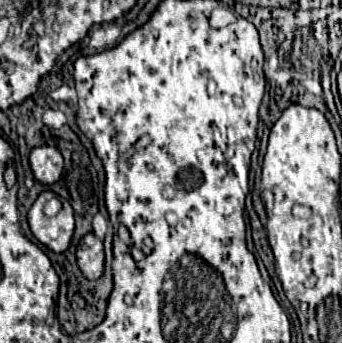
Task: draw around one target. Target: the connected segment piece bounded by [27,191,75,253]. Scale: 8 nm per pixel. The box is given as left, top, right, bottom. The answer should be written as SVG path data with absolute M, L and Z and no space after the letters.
M43 191L33 203L27 219L29 219L31 233L39 239L39 243L43 243L53 253L65 253L69 249L73 229L75 229L73 209L67 201L63 201L63 209L55 217L47 217L43 213L43 207L51 197L53 197L51 191Z

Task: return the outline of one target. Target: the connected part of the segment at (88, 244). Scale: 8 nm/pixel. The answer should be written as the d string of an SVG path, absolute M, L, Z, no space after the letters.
M85 235L77 247L77 265L87 279L99 279L103 275L105 253L103 243L93 235Z

